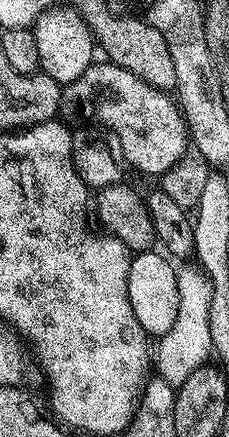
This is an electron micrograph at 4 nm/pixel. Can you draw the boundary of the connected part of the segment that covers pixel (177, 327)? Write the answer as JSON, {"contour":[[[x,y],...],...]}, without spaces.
{"contour":[[[190,262],[177,268],[179,312],[175,324],[155,344],[155,372],[168,384],[180,386],[204,364],[210,363],[213,344],[211,340],[210,313],[212,284],[196,263]]]}

